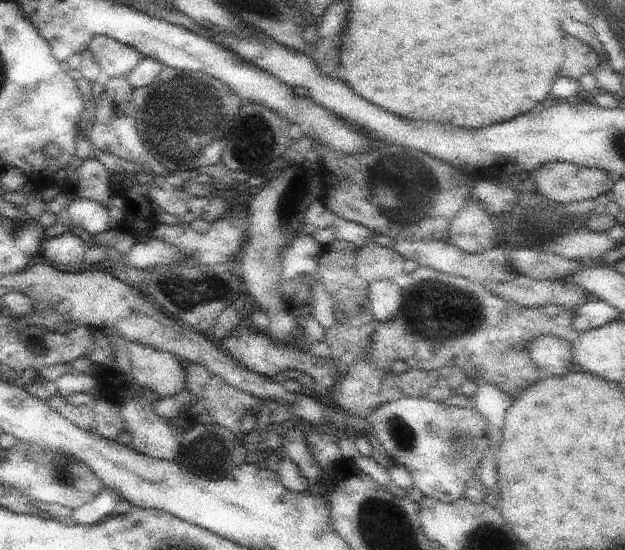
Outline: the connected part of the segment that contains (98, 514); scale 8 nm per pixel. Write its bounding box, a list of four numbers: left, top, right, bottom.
[73,486,120,525]

